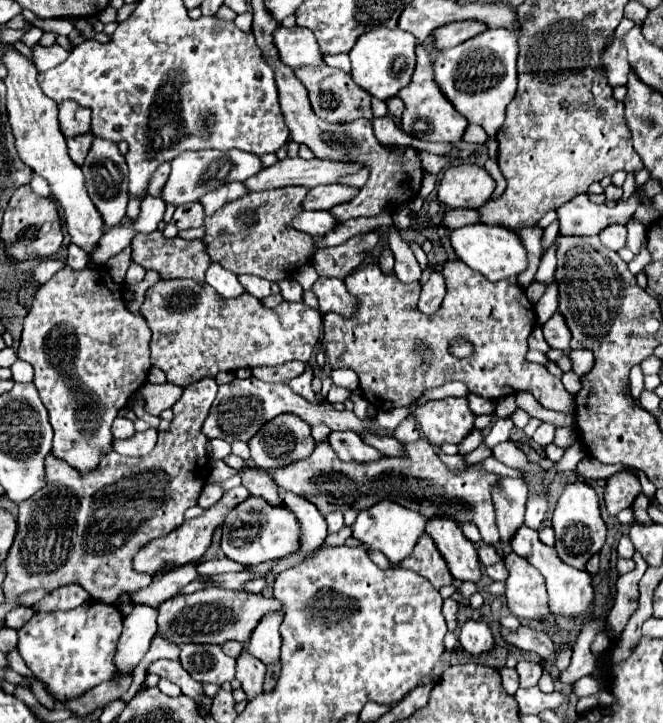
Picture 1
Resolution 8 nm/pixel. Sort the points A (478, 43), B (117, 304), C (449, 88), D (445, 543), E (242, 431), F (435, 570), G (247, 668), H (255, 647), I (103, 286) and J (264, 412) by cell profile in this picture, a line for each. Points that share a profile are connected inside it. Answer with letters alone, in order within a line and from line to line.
A C
B I
D
E J
F
G
H

